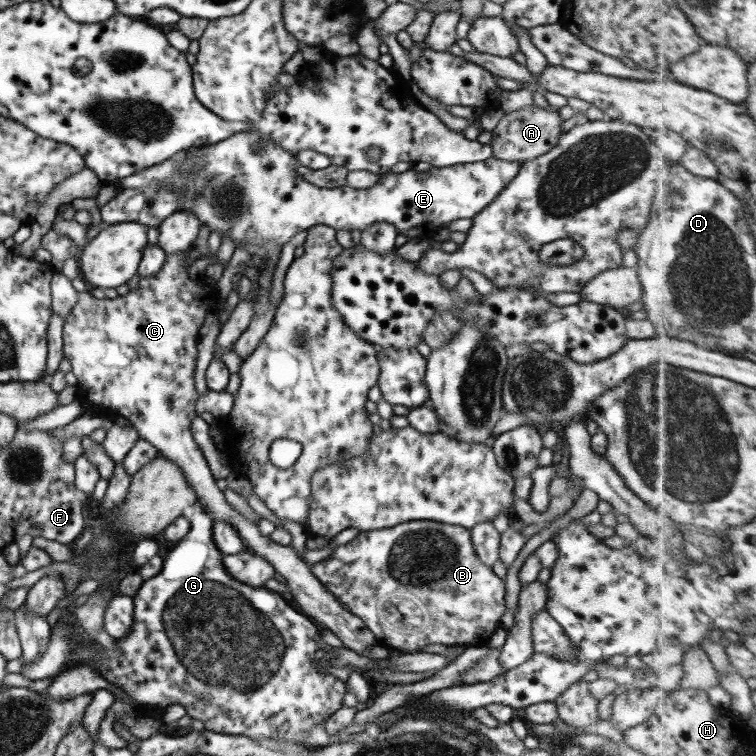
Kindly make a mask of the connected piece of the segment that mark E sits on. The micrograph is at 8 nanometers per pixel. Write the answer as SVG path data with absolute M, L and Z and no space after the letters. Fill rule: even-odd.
M254 131L237 132L216 144L195 147L191 160L192 177L187 177L183 171L187 168L187 154L180 152L160 164L139 170L126 178L118 178L112 183L119 191L142 188L154 181L173 188L178 192L180 199L179 210L188 210L196 214L198 221L206 224L211 232L216 231L222 236L228 233L236 246L244 246L250 256L258 251L262 242L274 241L278 245L284 245L298 232L317 225L330 226L336 231L362 232L376 222L388 222L396 228L398 235L402 234L409 240L432 239L436 232L454 220L476 218L477 214L490 202L496 200L498 193L501 193L519 173L521 165L520 162L508 162L493 156L482 162L442 168L432 167L425 172L416 171L412 167L403 173L385 173L379 177L374 186L367 189L355 189L348 185L321 189L310 184L297 173L297 168L301 165L297 155L284 150L270 138L262 137L260 133Z

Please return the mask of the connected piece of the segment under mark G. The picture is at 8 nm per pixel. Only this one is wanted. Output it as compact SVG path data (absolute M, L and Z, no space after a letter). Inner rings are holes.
M198 502L190 509L188 515L191 522L188 534L177 541L170 552L164 554L161 570L150 579L143 581L142 586L133 596L134 624L131 631L124 638L115 640L123 655L111 649L104 649L97 642L89 641L88 645L84 643L74 646L71 654L73 662L84 664L87 658L94 659L91 664L98 670L100 676L104 677L108 682L116 684L115 686L127 692L130 697L134 697L138 703L158 709L165 709L171 704L179 704L186 709L188 716L204 722L205 729L211 732L222 735L244 735L254 740L282 740L308 748L309 744L305 741L308 739L310 729L316 726L318 722L328 721L332 717L332 713L336 713L341 707L344 707L342 702L344 702L344 695L347 691L347 683L340 677L330 674L327 670L324 676L316 674L315 663L319 662L319 660L315 654L320 648L320 642L322 642L322 636L318 632L316 622L305 613L291 606L282 597L281 593L268 590L265 586L254 588L232 578L225 571L225 566L222 564L222 561L228 559L228 557L219 550L213 539L213 518Z

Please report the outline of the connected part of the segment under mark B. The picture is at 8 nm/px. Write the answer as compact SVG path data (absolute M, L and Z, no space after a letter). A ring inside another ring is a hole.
M417 520L397 524L396 526L361 531L352 541L336 547L329 557L311 565L311 571L316 578L349 610L364 621L367 628L372 631L378 644L382 644L390 649L398 649L402 652L416 652L428 644L445 644L448 647L454 645L480 646L486 645L487 640L496 632L503 628L500 617L504 614L505 605L505 582L500 579L492 568L486 566L475 553L473 542L471 541L470 529L463 526L447 525L446 523Z

